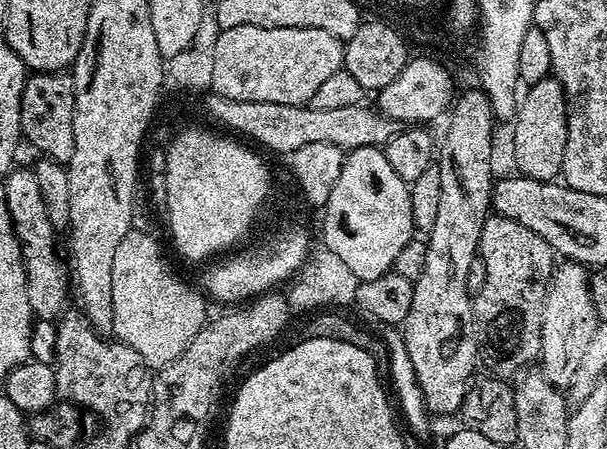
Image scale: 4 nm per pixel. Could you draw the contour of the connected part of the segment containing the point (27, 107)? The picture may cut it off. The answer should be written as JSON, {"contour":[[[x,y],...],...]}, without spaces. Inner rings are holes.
{"contour":[[[36,72],[28,75],[21,94],[21,136],[48,160],[73,158],[73,106],[75,87],[67,72]]]}

